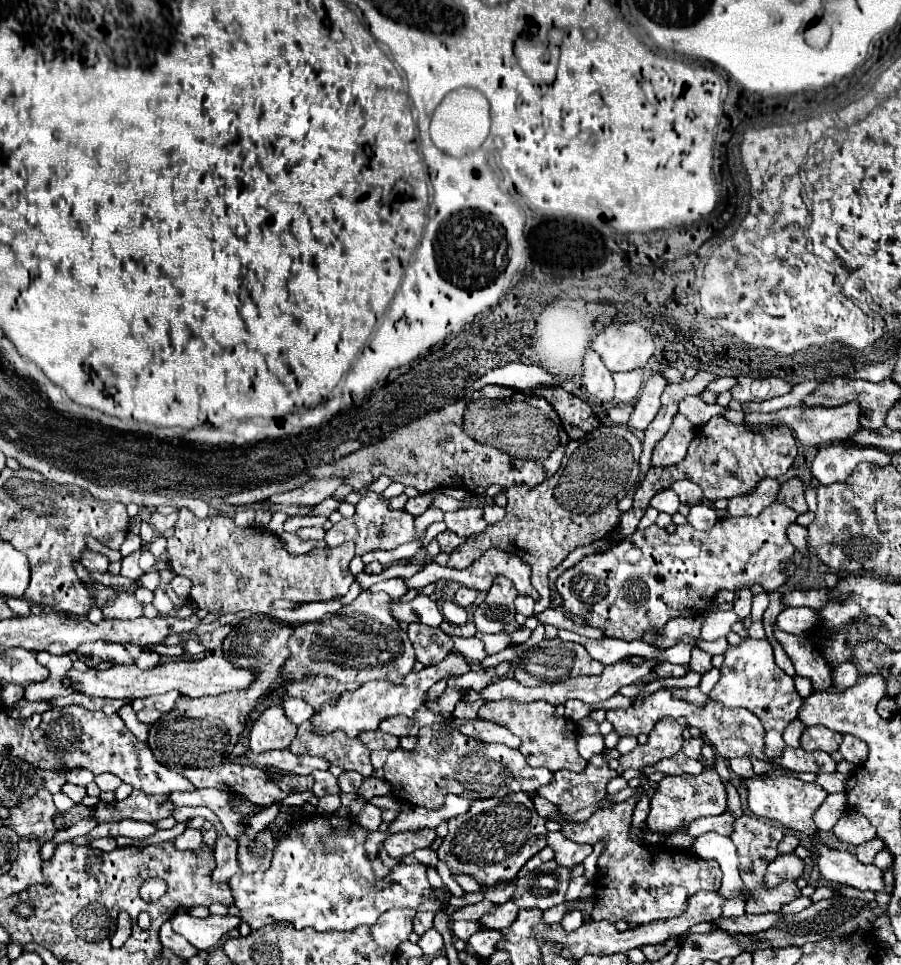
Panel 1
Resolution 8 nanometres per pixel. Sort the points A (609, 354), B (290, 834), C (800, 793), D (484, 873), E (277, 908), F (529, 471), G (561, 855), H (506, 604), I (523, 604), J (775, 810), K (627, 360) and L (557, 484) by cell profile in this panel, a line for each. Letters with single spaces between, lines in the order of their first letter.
A K
B E
C J
D
F
G
H
I
L

